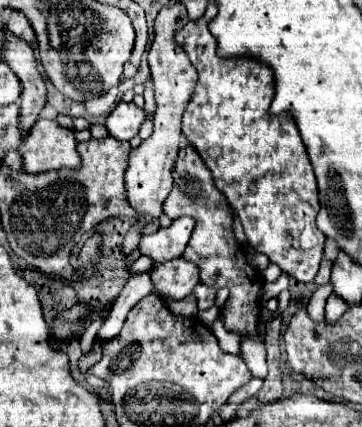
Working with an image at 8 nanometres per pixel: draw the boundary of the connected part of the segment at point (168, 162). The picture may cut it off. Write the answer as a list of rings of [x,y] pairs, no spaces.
[[[182,4],[166,6],[156,16],[154,42],[148,54],[148,64],[150,64],[152,82],[156,88],[156,104],[158,104],[158,110],[154,114],[154,132],[148,140],[142,140],[142,144],[130,152],[130,164],[124,174],[128,202],[138,210],[138,214],[150,214],[152,218],[158,218],[162,212],[162,204],[174,184],[172,172],[174,172],[178,152],[188,144],[186,138],[182,136],[180,126],[182,126],[182,114],[194,94],[198,74],[192,62],[188,60],[186,52],[174,42],[176,30],[180,30],[186,22],[188,22],[188,14]]]

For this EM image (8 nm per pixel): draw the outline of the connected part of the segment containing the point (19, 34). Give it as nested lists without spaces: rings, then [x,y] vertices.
[[[12,12],[10,18],[8,18],[8,22],[6,22],[6,28],[8,28],[8,32],[14,34],[16,38],[22,38],[22,40],[28,42],[28,44],[34,42],[34,30],[32,30],[32,26],[30,26],[30,22],[26,20],[24,14]]]

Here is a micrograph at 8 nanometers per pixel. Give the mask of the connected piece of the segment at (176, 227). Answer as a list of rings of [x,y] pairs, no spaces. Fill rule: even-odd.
[[[176,218],[166,230],[158,230],[150,236],[142,236],[140,240],[140,252],[148,254],[154,262],[166,262],[182,256],[190,234],[194,230],[192,218]]]

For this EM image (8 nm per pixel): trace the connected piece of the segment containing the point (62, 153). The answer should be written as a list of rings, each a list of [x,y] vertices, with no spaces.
[[[36,120],[18,150],[24,158],[24,170],[28,174],[60,168],[76,170],[80,166],[74,130],[60,126],[58,120]]]

